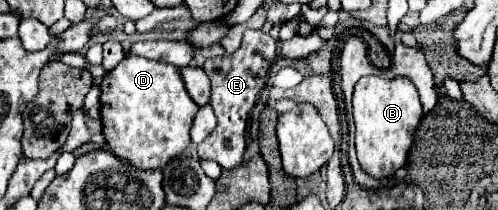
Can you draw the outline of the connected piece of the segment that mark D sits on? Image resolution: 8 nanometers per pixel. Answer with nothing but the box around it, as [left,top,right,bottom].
[101,56,199,168]

